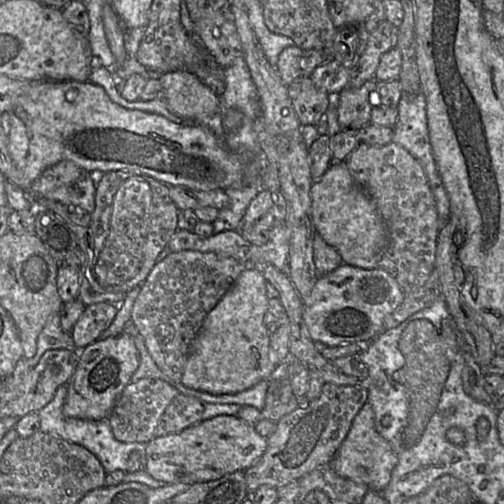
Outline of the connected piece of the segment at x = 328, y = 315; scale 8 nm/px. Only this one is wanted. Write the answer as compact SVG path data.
M342 263L334 271L318 277L306 298L303 318L312 339L320 346L370 342L384 331L384 320L404 300L398 282L381 268L362 269Z

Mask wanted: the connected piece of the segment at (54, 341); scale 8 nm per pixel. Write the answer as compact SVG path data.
M60 313L51 316L37 339L37 351L36 354L27 359L29 367L35 367L43 354L52 349L69 349L74 350L74 340L71 333L65 332L60 323Z

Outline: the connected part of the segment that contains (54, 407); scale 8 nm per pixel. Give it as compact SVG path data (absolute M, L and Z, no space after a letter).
M67 385L60 386L52 401L38 411L40 417L40 431L85 447L99 459L106 474L110 474L116 470L126 472L129 457L133 451L138 451L140 455L146 455L140 443L124 443L117 440L113 435L108 419L94 421L65 417L63 414L63 406L67 396L67 390Z

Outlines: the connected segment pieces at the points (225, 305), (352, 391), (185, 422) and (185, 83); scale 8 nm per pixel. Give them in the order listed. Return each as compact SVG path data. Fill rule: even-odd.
M247 266L207 314L193 340L181 383L213 395L235 394L267 380L275 369L269 358L269 329L264 323L269 298L262 273Z
M326 382L318 398L310 402L304 401L296 410L279 419L275 432L267 437L264 454L245 470L250 494L262 485L284 487L293 481L299 481L318 466L330 464L355 416L367 403L368 396L366 388Z
M179 393L161 416L155 436L179 433L203 420L204 403L198 398Z
M188 71L164 73L159 81L170 111L187 121L203 120L220 111L219 96Z

